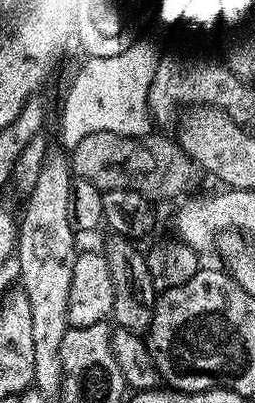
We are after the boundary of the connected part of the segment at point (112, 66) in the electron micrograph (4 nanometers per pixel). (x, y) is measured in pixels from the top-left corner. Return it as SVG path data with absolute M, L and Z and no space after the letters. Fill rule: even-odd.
M139 39L118 56L86 58L73 83L65 91L59 127L60 144L71 149L84 137L101 132L137 138L147 135L153 125L148 97L160 56L160 50L157 51L151 42Z

